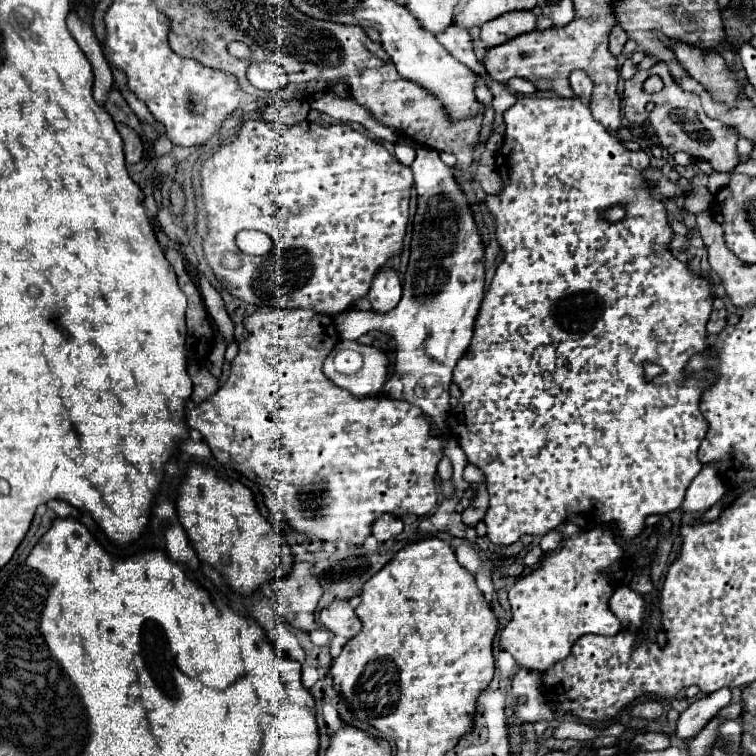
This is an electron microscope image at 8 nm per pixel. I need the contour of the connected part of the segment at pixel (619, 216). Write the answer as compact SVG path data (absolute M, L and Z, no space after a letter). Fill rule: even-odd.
M615 204L615 206L609 206L605 212L603 212L603 218L609 220L609 222L619 222L625 218L625 206L623 204Z

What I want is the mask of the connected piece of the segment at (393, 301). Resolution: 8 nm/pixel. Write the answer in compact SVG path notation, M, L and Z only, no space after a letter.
M381 270L375 276L367 298L373 304L375 312L385 314L385 312L393 310L401 300L401 284L399 284L397 272L395 270Z

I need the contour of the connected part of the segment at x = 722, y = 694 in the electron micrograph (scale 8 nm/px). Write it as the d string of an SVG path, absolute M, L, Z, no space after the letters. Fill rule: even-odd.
M721 688L721 690L717 690L705 698L695 700L679 716L675 738L679 738L679 740L695 738L709 724L709 720L715 718L719 714L719 710L725 708L729 702L731 702L731 690L729 688Z

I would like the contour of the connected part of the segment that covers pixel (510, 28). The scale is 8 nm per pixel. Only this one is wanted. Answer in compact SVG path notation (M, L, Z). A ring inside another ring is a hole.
M513 12L501 14L501 18L493 18L493 22L485 22L481 26L481 40L491 46L505 44L509 38L533 32L537 28L537 16L533 12Z

